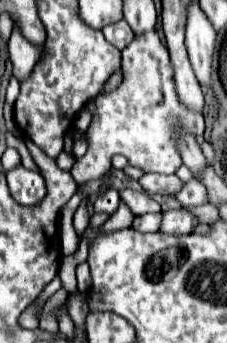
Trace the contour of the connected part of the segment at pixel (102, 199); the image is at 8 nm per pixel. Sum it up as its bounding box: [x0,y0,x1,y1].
[94,188,120,216]

